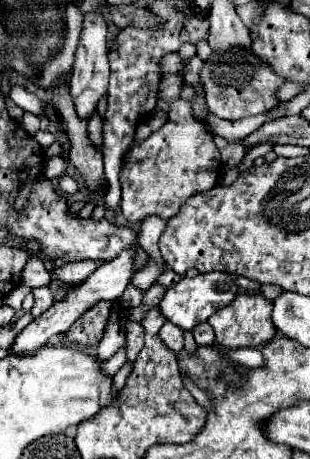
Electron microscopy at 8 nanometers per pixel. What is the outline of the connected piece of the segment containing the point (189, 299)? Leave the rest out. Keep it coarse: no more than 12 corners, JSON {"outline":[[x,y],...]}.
{"outline":[[226,272],[182,278],[160,310],[184,330],[228,306],[238,286]]}

